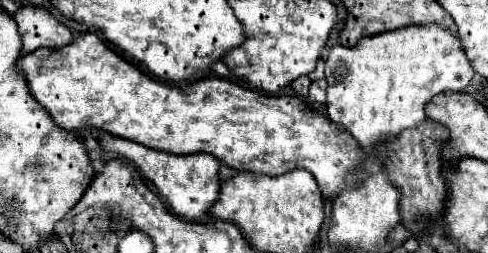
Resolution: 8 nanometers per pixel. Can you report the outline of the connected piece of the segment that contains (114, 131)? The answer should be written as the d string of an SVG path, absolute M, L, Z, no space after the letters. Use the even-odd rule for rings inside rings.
M79 33L67 47L40 48L17 61L35 101L45 107L51 119L65 131L79 133L81 129L95 127L103 133L141 143L149 149L167 151L175 155L211 153L221 163L237 171L255 171L267 175L283 175L293 169L307 169L319 183L323 197L335 197L347 173L363 159L363 151L349 137L337 129L325 115L313 113L297 97L275 97L255 89L245 89L221 77L205 77L191 85L167 85L151 79L127 59L111 51L95 33Z

